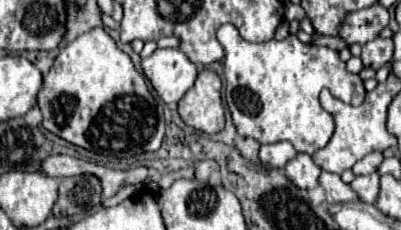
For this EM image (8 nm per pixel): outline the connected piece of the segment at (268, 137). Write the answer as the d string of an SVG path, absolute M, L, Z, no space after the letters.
M227 23L217 31L217 39L225 49L225 81L227 107L237 133L253 137L261 145L289 141L299 153L315 153L331 139L331 115L319 105L319 89L329 89L335 99L361 105L365 87L359 75L345 69L339 53L329 47L301 43L295 35L283 41L249 43L241 39L235 25Z

